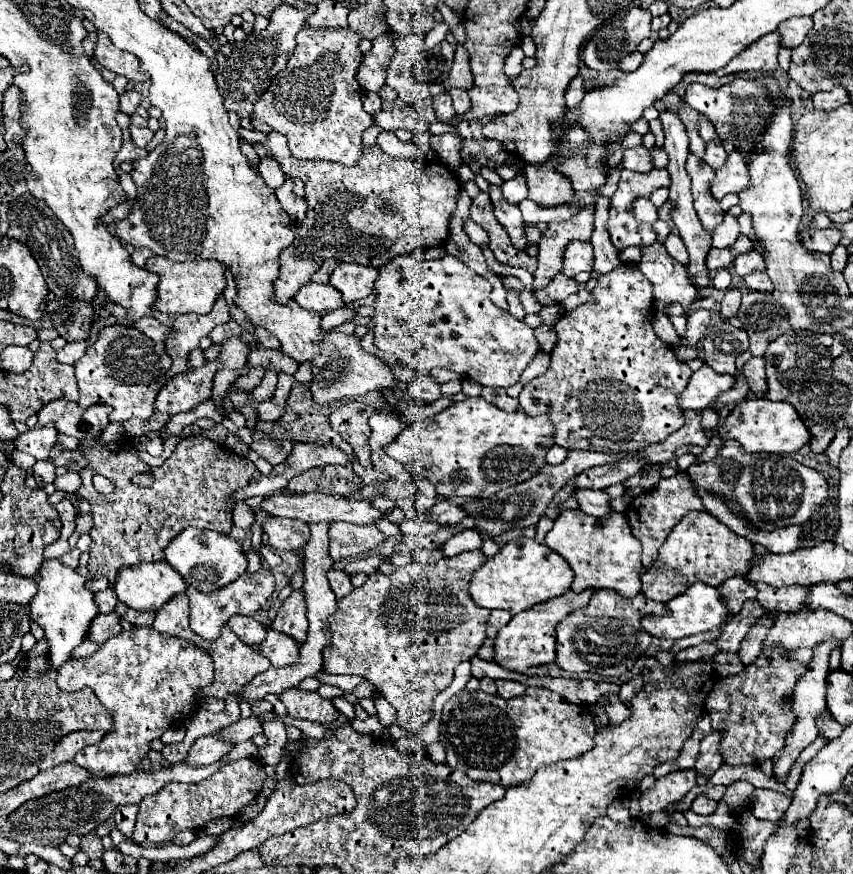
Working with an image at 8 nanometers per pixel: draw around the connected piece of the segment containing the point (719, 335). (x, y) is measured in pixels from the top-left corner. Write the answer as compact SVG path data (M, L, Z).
M713 323L703 339L703 359L717 373L735 375L735 359L749 349L749 337L743 329L735 329L731 323Z

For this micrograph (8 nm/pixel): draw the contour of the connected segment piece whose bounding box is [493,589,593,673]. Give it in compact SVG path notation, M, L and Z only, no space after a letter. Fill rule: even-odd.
M585 589L583 593L567 591L561 597L549 599L547 603L539 603L535 607L529 607L523 613L517 613L495 637L495 657L493 661L509 671L525 673L529 667L537 665L549 665L555 661L555 623L559 623L565 615L573 613L577 607L585 607L593 595L593 589Z

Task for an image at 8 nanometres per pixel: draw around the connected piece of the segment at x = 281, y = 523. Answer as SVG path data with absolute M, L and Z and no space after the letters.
M269 515L263 523L263 531L269 535L269 543L279 551L301 551L309 539L309 525L297 519L285 519Z

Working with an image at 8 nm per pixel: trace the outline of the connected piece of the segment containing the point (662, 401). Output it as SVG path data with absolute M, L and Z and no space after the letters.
M621 265L607 275L601 275L589 303L567 311L555 325L555 331L557 345L551 353L551 365L547 373L535 377L523 387L519 405L527 415L549 415L555 427L557 445L571 451L585 449L607 455L627 455L647 445L661 443L683 427L685 419L677 405L677 395L687 387L693 371L655 335L651 283L637 265Z

